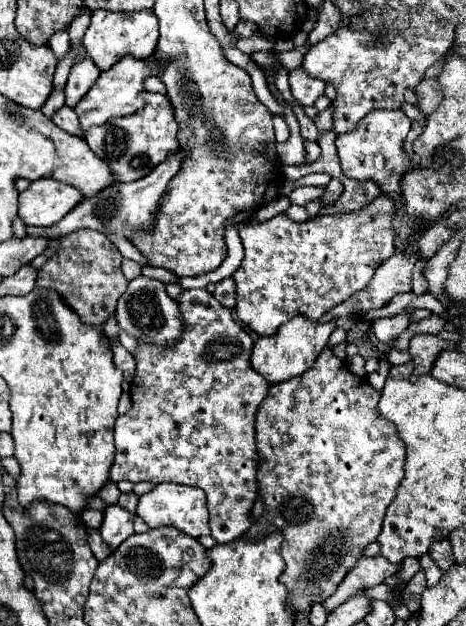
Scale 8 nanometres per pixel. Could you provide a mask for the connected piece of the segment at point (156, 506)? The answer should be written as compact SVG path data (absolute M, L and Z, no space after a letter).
M164 482L164 484L156 484L150 492L142 494L138 500L138 510L136 514L150 526L174 526L180 532L198 538L204 534L210 534L210 526L208 526L208 510L206 510L206 494L200 488L192 488L192 486L182 486L182 484L172 484L172 482Z

